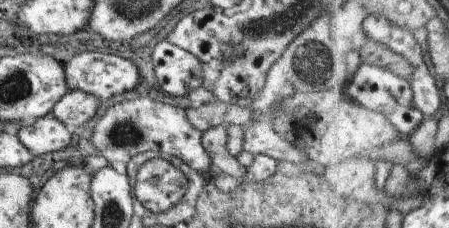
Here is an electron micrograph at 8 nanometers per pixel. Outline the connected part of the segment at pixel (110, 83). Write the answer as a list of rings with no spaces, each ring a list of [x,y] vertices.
[[[101,51],[76,55],[63,67],[63,73],[70,90],[81,90],[99,99],[108,99],[119,93],[127,93],[135,89],[139,83],[139,69],[133,61],[121,59],[117,55],[105,55]]]

